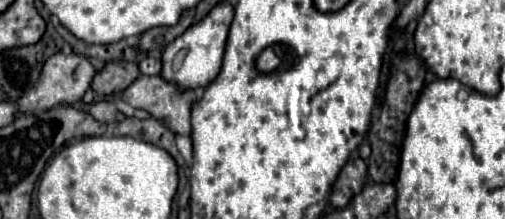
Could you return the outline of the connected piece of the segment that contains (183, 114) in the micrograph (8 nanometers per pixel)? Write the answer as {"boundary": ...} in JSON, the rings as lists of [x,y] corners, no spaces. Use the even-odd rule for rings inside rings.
{"boundary":[[[141,75],[141,77],[137,77],[123,93],[119,93],[119,99],[125,101],[125,103],[129,103],[131,107],[149,111],[155,119],[163,121],[165,127],[167,127],[169,131],[173,131],[175,135],[185,135],[185,137],[189,137],[189,135],[191,135],[191,105],[195,105],[195,101],[199,99],[201,93],[203,93],[201,89],[197,89],[197,91],[189,89],[189,91],[183,91],[183,93],[177,95],[175,87],[173,87],[171,83],[167,83],[167,81],[163,81],[159,75],[155,75],[155,77],[145,77],[145,75]],[[171,91],[173,91],[173,103],[171,103]]]}

